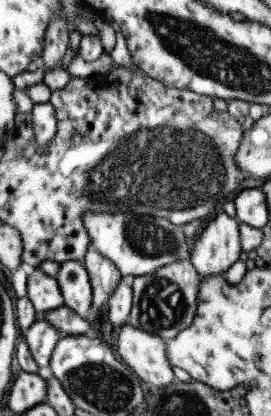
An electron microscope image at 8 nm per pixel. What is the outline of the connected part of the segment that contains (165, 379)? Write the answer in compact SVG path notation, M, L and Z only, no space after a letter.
M128 324L119 330L114 354L120 361L144 384L155 385L156 389L170 385L175 377L166 360L165 341Z

